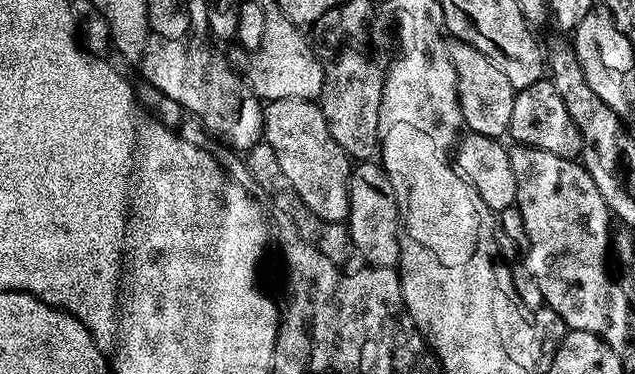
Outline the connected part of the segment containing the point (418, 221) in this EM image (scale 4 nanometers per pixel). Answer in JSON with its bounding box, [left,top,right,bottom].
[380,124,474,254]

